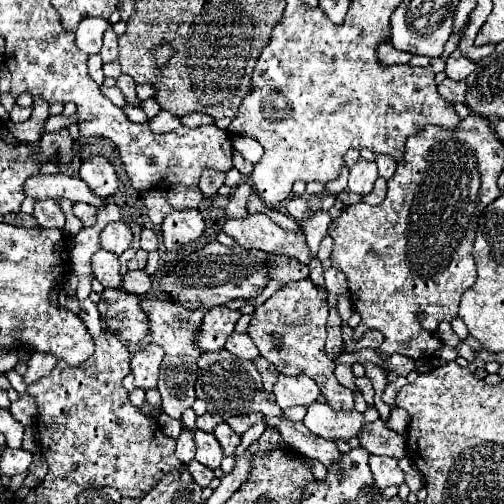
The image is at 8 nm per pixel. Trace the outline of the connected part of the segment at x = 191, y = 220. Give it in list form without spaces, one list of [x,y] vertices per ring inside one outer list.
[[[199,210],[171,212],[161,224],[163,244],[167,250],[175,250],[183,244],[197,240],[205,232],[205,220]]]

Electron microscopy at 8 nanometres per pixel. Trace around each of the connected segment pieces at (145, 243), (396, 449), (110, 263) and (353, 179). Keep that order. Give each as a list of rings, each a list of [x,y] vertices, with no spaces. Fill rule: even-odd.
[[[143,228],[141,230],[141,248],[149,252],[149,250],[157,250],[157,244],[159,244],[157,232],[151,228]]]
[[[381,420],[365,424],[357,434],[359,444],[371,454],[383,454],[391,458],[403,458],[407,455],[407,442],[404,436],[389,430]]]
[[[103,248],[97,250],[91,258],[93,276],[105,286],[105,288],[117,288],[121,284],[119,274],[119,258],[113,252],[105,252]]]
[[[359,158],[357,164],[349,170],[349,192],[367,196],[373,190],[377,176],[379,174],[377,174],[375,162],[365,162],[363,158]]]

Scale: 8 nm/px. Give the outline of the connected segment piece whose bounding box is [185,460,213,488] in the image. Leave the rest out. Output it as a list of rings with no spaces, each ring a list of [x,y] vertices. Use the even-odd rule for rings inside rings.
[[[191,460],[191,462],[189,462],[189,464],[185,464],[185,466],[187,466],[187,470],[191,472],[193,480],[195,480],[201,488],[207,488],[207,486],[209,486],[209,482],[213,480],[213,470],[205,468],[201,462]]]

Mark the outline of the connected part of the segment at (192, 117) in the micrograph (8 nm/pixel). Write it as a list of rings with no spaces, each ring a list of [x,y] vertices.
[[[191,112],[191,114],[187,114],[187,116],[181,118],[181,124],[191,126],[191,128],[203,126],[203,124],[211,124],[211,122],[213,122],[213,118],[207,116],[207,114],[201,114],[201,112]]]

